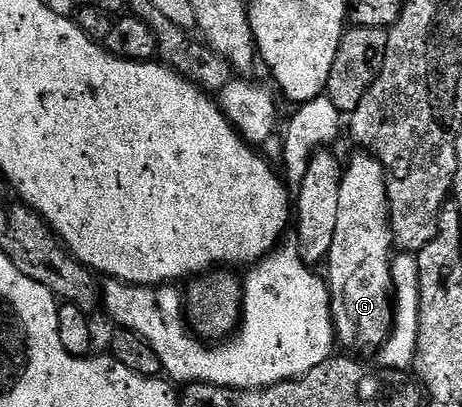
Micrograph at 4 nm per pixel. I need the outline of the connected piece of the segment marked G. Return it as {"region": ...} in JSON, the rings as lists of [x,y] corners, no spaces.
{"region":[[[358,153],[346,164],[340,181],[337,229],[334,230],[332,248],[325,260],[325,278],[331,291],[331,322],[335,324],[335,338],[340,348],[351,353],[366,347],[382,344],[390,335],[395,321],[395,308],[391,283],[393,240],[391,238],[391,216],[387,214],[387,182],[383,166],[370,153]]]}

